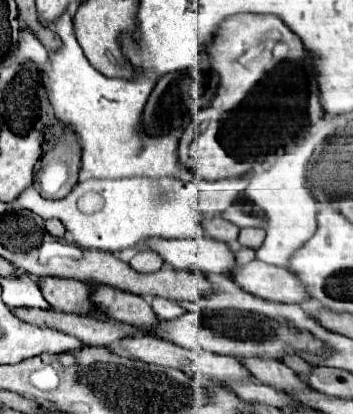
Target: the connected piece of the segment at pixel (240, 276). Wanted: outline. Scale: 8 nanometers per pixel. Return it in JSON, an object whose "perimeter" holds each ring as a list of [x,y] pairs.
{"perimeter":[[[259,260],[239,266],[237,272],[233,274],[233,280],[245,292],[265,300],[273,300],[273,302],[303,304],[303,300],[311,298],[305,292],[305,286],[301,284],[301,280],[293,276],[293,272],[259,262]]]}

